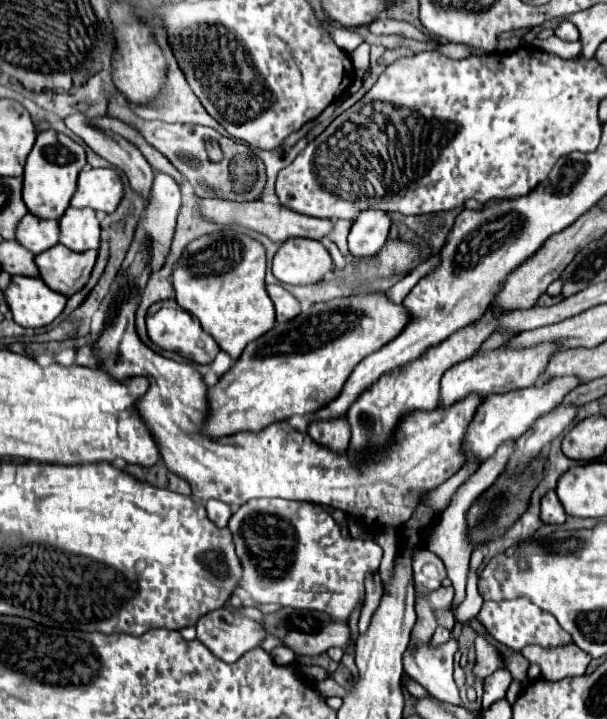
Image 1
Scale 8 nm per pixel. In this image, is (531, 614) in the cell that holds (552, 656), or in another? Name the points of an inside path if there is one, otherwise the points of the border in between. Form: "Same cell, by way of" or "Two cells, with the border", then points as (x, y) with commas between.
Two cells, with the border (520, 653), (525, 647), (528, 647), (529, 645), (538, 645), (547, 648), (573, 644)

